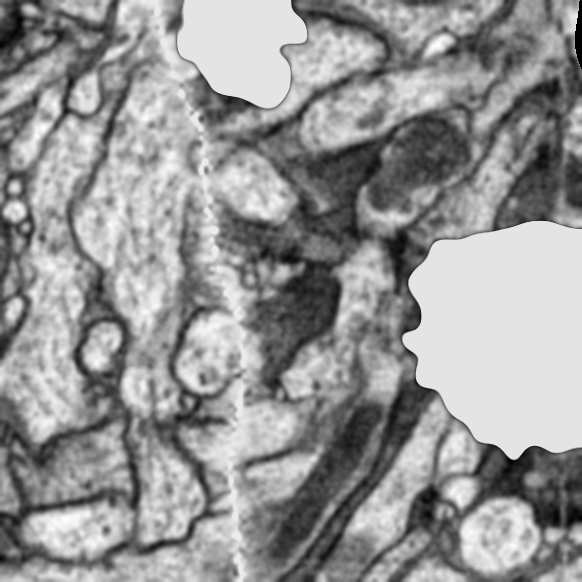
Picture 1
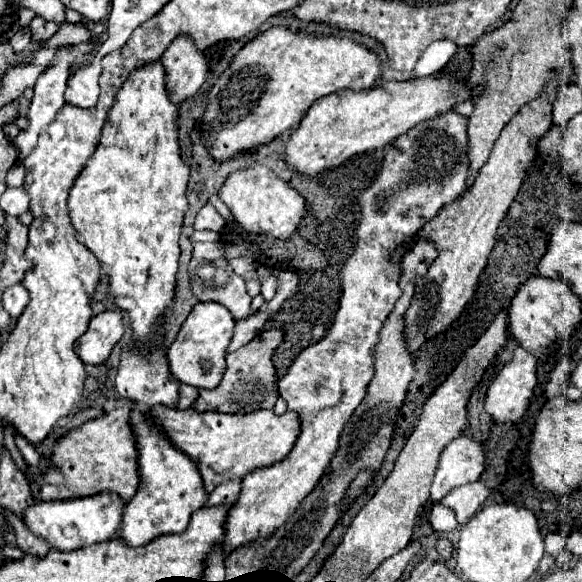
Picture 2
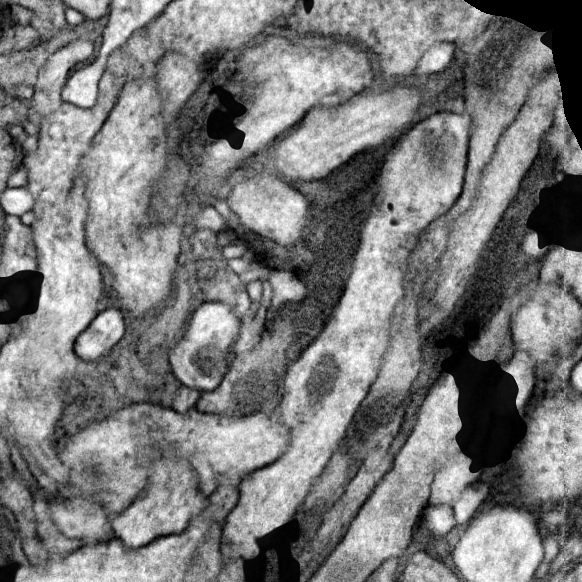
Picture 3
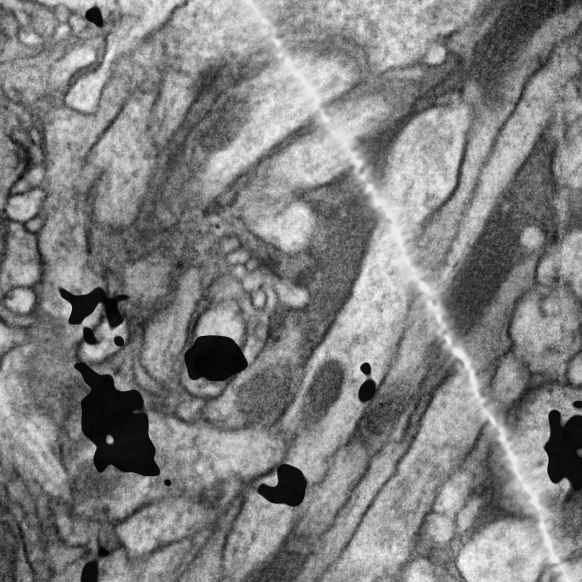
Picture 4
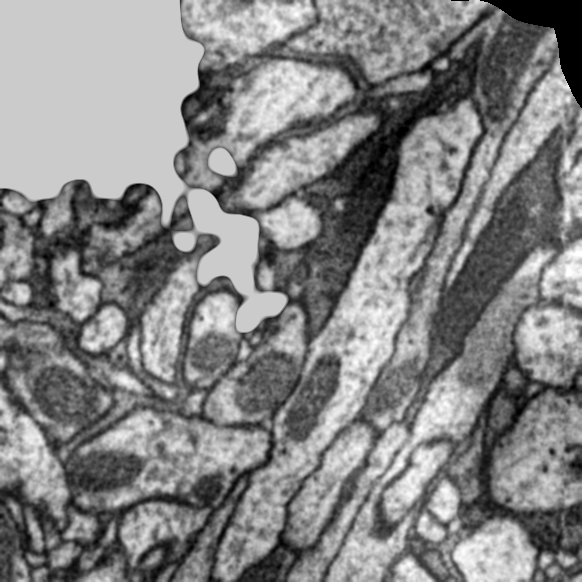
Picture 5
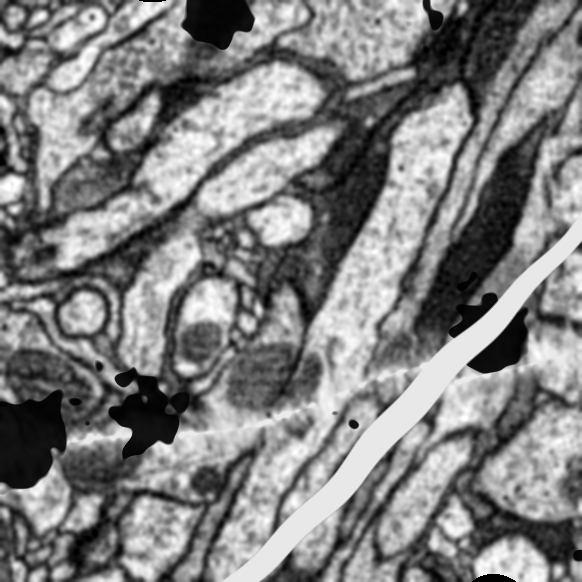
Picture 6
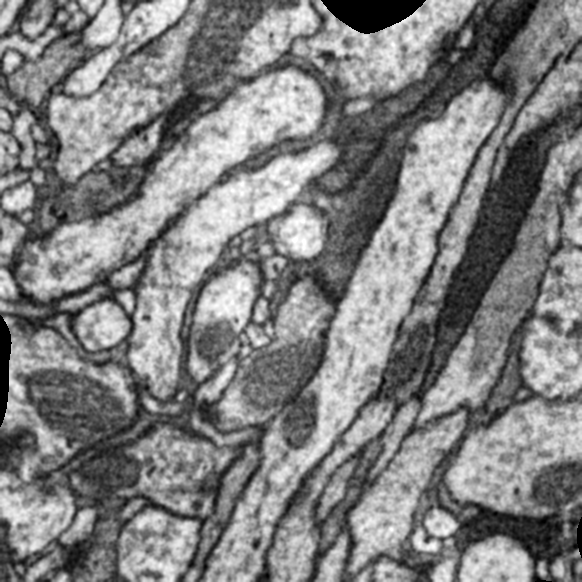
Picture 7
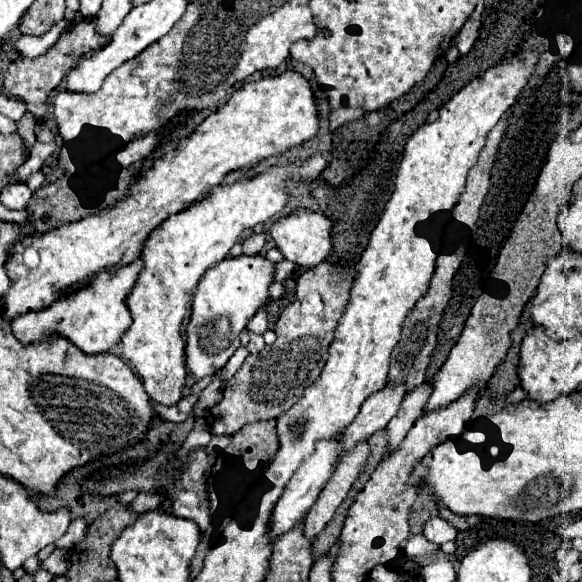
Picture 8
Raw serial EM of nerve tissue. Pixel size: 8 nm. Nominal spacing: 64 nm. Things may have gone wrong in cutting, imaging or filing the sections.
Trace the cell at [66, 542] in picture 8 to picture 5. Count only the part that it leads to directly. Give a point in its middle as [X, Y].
[84, 528]

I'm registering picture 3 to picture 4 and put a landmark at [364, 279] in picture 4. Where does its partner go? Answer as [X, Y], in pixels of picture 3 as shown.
[360, 273]

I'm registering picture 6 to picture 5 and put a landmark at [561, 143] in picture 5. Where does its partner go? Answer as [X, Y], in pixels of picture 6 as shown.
[547, 136]

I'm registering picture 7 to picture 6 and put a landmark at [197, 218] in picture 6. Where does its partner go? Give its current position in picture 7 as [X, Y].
[212, 226]

